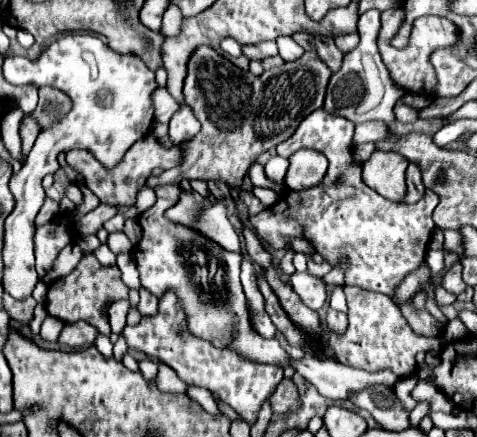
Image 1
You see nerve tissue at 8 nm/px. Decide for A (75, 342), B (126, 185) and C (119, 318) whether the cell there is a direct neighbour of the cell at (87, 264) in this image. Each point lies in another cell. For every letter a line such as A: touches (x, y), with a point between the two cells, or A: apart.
A: touches (85, 321)
B: apart
C: touches (109, 322)

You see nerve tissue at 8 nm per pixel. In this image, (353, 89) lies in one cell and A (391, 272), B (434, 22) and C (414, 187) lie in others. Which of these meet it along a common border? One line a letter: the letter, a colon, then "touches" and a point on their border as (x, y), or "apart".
A: touches (338, 115)
B: touches (383, 60)
C: apart

